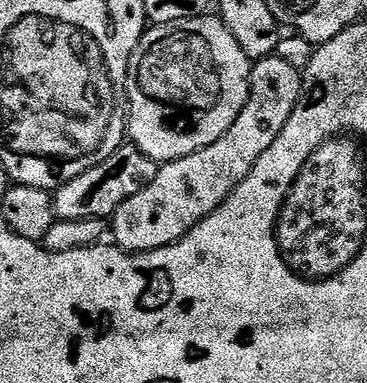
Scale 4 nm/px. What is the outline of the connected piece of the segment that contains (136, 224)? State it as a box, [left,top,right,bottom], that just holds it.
[110,54,302,253]

